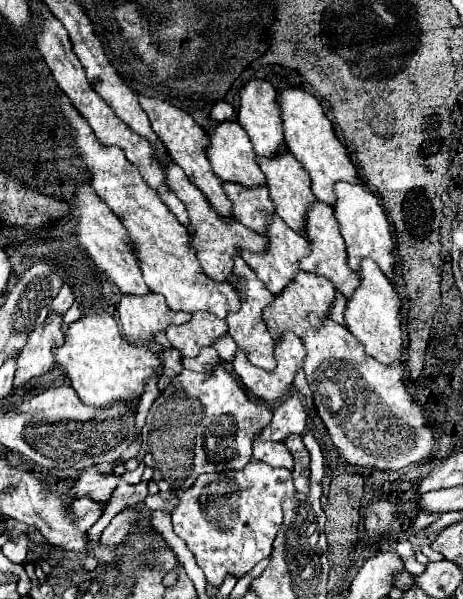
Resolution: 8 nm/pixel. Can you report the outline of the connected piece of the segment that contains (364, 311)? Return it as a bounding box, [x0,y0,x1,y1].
[343,259,407,363]

